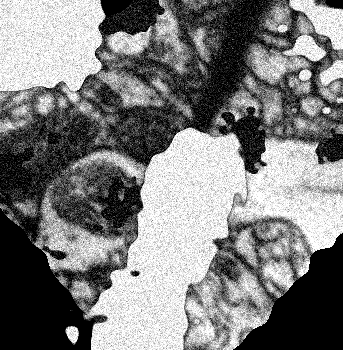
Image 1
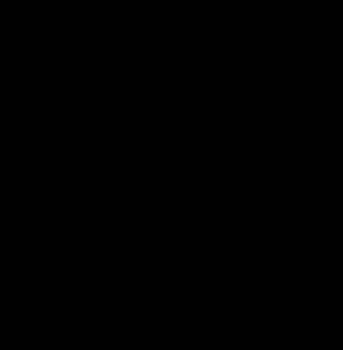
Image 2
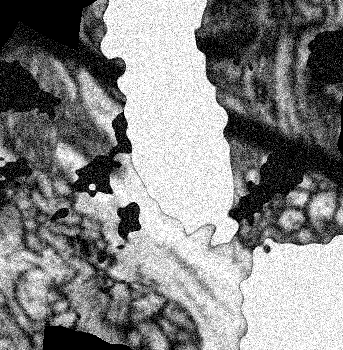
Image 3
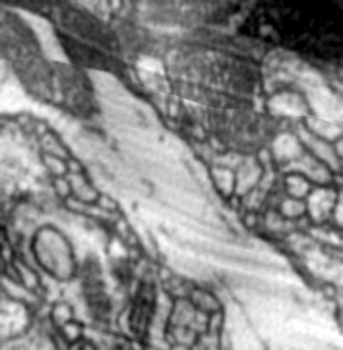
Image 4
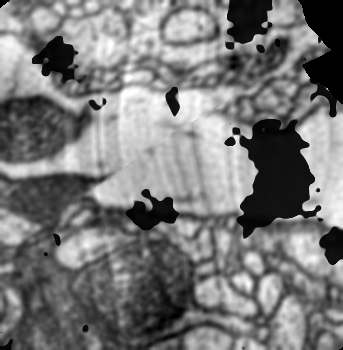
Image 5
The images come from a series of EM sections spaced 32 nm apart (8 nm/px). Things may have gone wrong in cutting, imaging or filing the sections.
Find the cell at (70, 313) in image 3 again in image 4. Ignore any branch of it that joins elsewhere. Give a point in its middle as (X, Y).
(72, 332)

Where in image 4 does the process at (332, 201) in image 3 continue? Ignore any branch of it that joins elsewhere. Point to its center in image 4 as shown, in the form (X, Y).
(319, 205)

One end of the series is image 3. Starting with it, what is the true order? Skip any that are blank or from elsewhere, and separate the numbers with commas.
3, 1, 5, 4

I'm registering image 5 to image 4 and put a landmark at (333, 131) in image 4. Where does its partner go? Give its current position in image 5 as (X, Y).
(225, 344)

